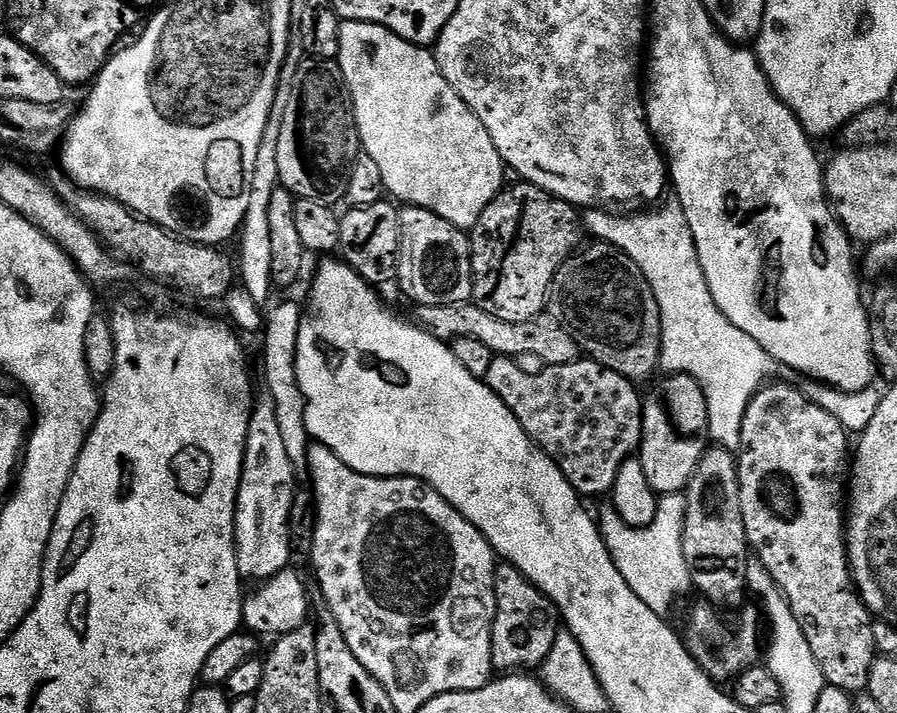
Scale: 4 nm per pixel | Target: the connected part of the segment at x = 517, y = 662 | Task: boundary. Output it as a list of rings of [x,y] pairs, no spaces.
[[[501,563],[496,570],[496,613],[492,627],[493,669],[539,669],[550,654],[550,646],[554,646],[557,631],[556,605],[547,596],[543,596],[515,566]]]

